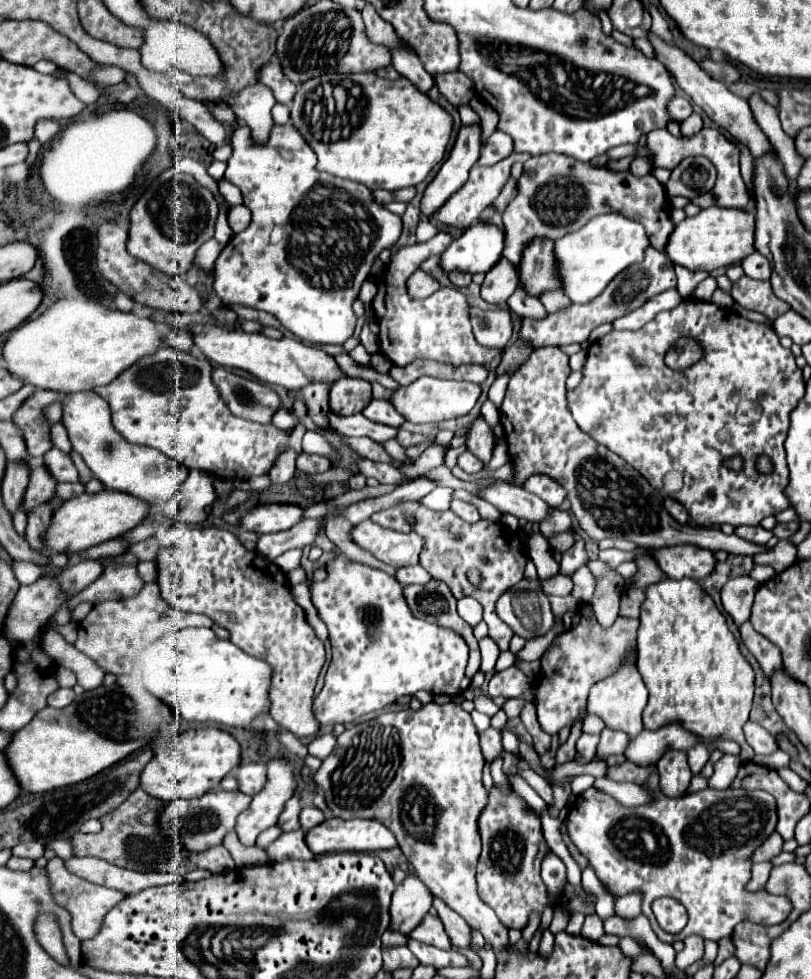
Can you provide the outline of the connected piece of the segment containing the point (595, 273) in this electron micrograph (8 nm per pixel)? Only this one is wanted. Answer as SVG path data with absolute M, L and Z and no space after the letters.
M604 214L592 218L584 228L570 232L554 242L556 276L560 280L562 292L578 304L594 300L616 274L634 262L642 262L646 246L650 244L642 224L622 218L620 214Z

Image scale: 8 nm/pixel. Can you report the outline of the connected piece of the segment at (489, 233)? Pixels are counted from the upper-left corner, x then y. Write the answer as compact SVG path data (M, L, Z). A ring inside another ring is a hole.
M476 222L466 228L466 232L452 240L452 244L442 254L440 266L450 270L460 270L468 274L486 274L500 258L504 250L504 230L492 222Z

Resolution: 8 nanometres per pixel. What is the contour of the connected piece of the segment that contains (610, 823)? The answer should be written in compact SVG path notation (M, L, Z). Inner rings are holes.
M656 770L642 786L654 800L636 808L622 806L598 788L586 790L572 806L572 814L568 812L566 826L572 842L594 866L602 884L610 886L614 894L630 894L636 890L644 894L642 912L662 942L672 944L692 934L718 942L730 936L734 926L744 920L774 926L788 918L792 910L788 898L774 896L766 888L756 892L746 890L752 876L752 854L778 824L772 794L744 788L706 788L686 798L668 798L660 791ZM662 896L678 900L688 912L688 924L678 934L664 932L654 920L652 902Z

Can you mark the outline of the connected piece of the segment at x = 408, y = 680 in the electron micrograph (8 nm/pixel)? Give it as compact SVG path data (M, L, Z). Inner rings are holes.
M336 556L326 570L328 578L312 584L312 602L328 626L328 639L332 642L332 662L326 682L314 698L314 716L322 726L352 724L370 712L378 712L394 704L402 696L416 694L418 690L458 696L470 686L470 680L464 674L468 664L468 644L464 638L450 628L440 628L436 624L428 624L426 620L414 618L402 594L402 584L394 576L352 562L346 556Z

